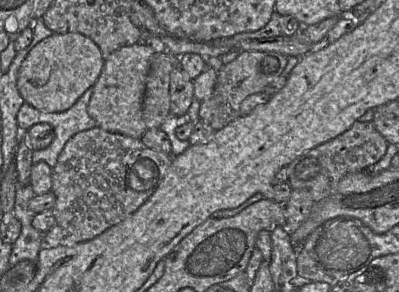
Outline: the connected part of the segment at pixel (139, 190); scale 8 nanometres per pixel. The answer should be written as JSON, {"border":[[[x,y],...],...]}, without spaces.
{"border":[[[99,126],[72,136],[52,168],[52,189],[56,201],[53,207],[54,226],[44,234],[44,247],[73,245],[93,239],[136,211],[154,193],[164,179],[173,158],[147,147],[140,139],[111,133]]]}

